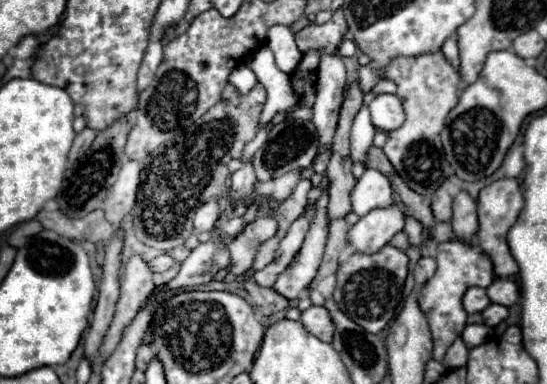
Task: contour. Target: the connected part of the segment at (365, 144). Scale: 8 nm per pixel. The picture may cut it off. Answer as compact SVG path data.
M366 107L360 109L358 117L354 119L354 125L352 125L352 135L350 135L350 143L352 143L352 161L354 163L364 163L364 157L366 157L366 151L368 147L372 145L372 139L374 139L374 125L370 123L370 113Z

